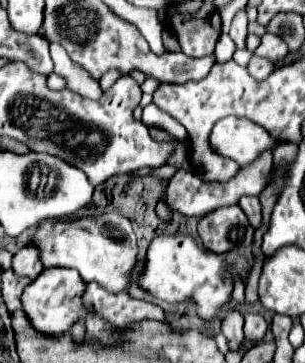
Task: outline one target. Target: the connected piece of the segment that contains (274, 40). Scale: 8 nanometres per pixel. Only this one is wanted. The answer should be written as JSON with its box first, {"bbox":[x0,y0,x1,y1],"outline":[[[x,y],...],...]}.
{"bbox":[254,33,288,65],"outline":[[[266,33],[266,35],[262,37],[260,47],[258,47],[254,53],[260,55],[260,57],[266,57],[268,61],[272,61],[272,63],[276,65],[276,63],[280,63],[280,61],[288,55],[288,45],[286,45],[278,35]]]}

